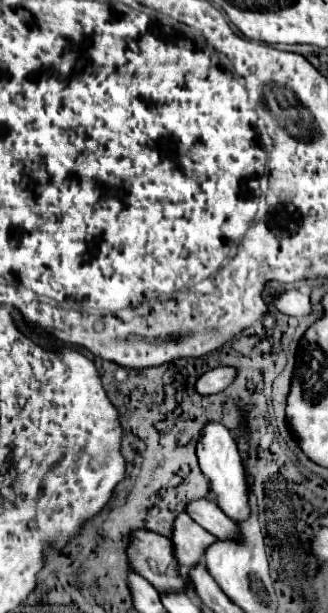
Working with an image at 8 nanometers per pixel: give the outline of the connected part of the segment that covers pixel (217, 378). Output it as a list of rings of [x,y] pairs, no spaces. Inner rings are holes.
[[[217,366],[209,372],[205,372],[199,380],[197,380],[197,392],[201,394],[217,394],[223,392],[229,384],[235,382],[239,370],[233,366]]]

